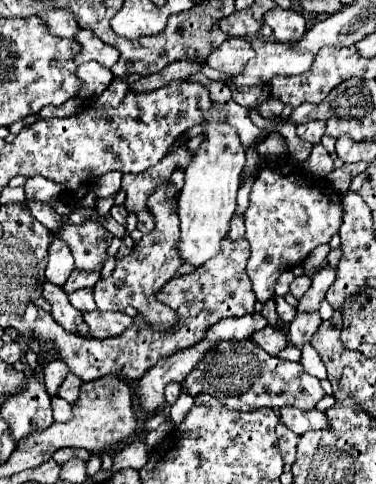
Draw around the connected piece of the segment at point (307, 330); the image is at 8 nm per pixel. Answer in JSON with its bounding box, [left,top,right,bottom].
[289,313,321,349]

